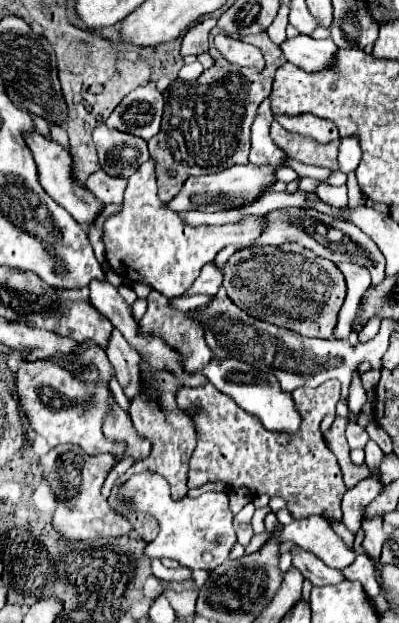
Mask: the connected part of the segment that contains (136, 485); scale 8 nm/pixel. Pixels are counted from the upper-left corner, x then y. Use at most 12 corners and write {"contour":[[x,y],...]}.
{"contour":[[142,472],[118,488],[122,512],[160,532],[144,556],[214,570],[236,542],[226,492],[172,500]]}

